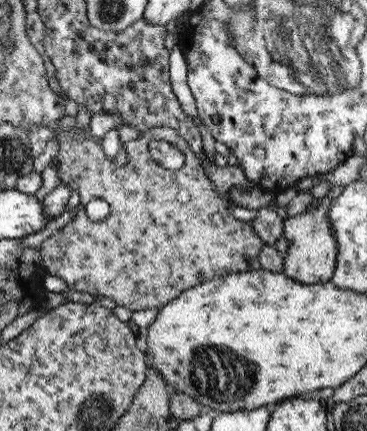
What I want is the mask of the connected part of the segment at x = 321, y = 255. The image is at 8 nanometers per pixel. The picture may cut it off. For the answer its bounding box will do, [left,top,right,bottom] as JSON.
[283,186,343,285]

